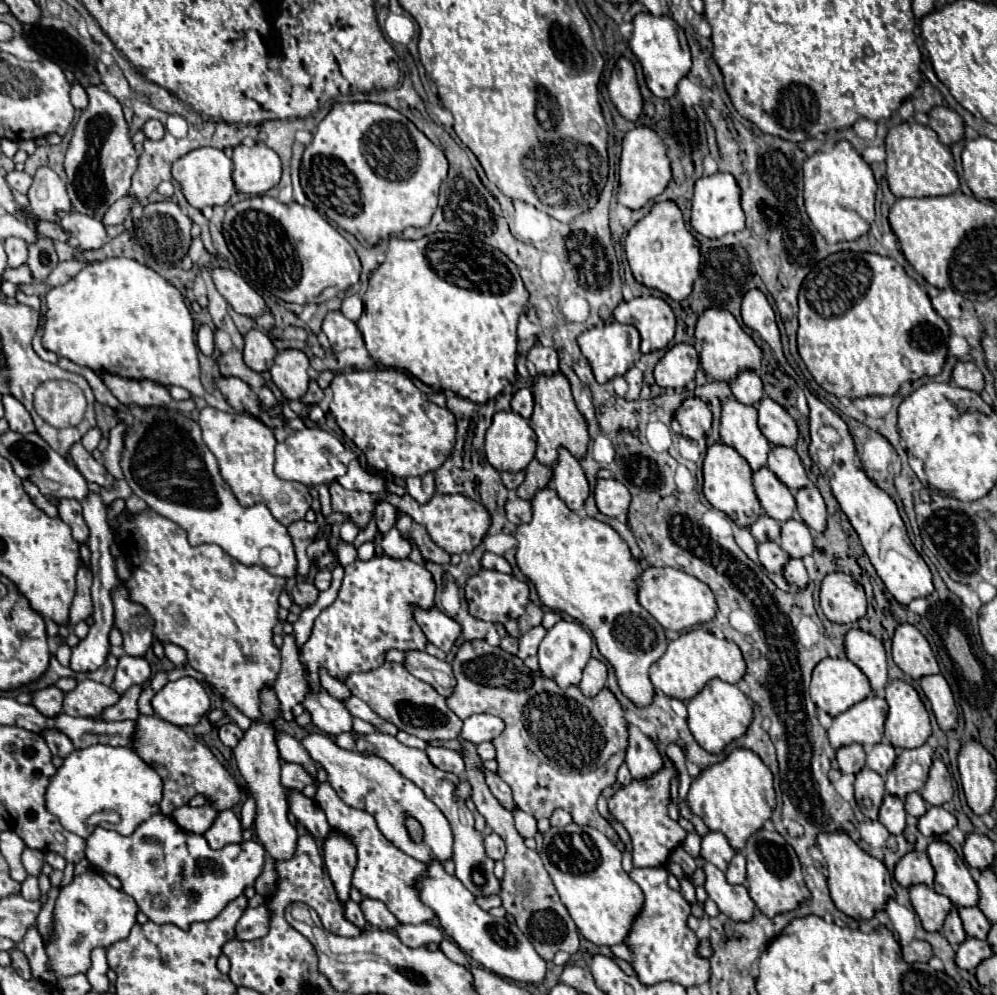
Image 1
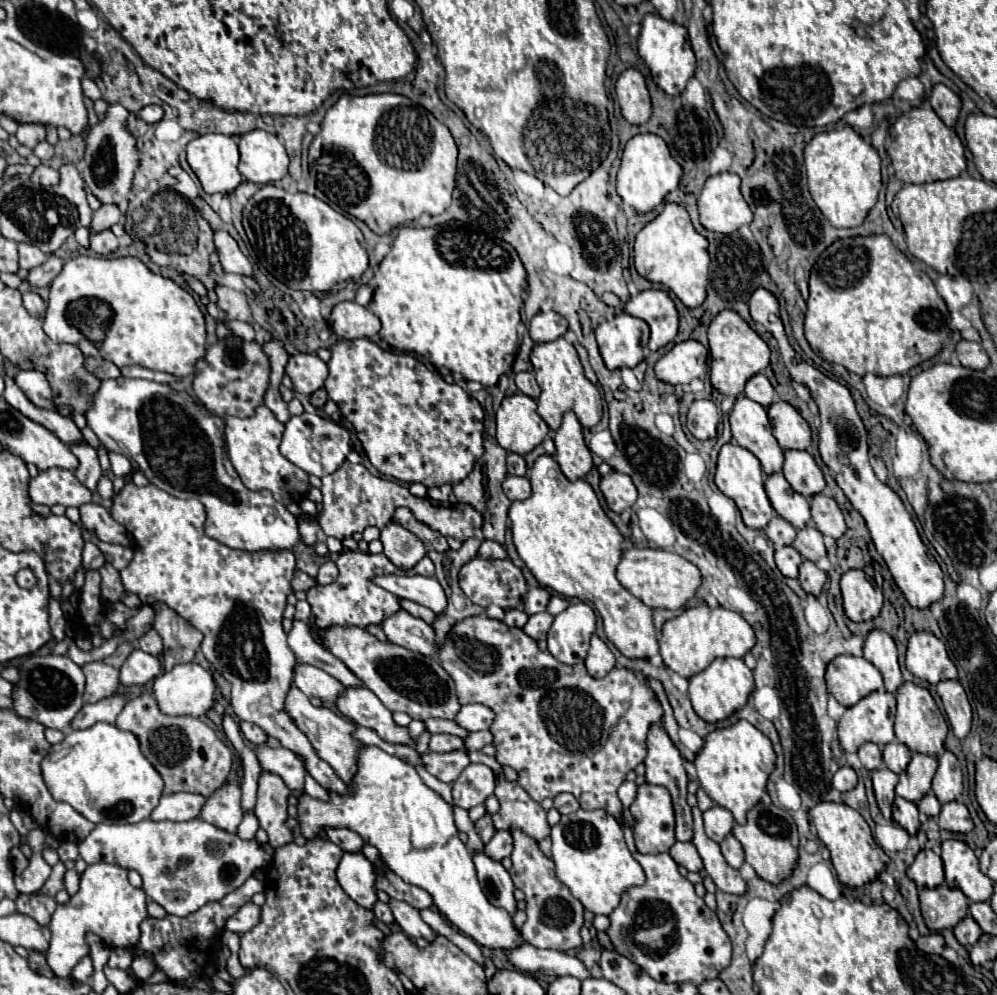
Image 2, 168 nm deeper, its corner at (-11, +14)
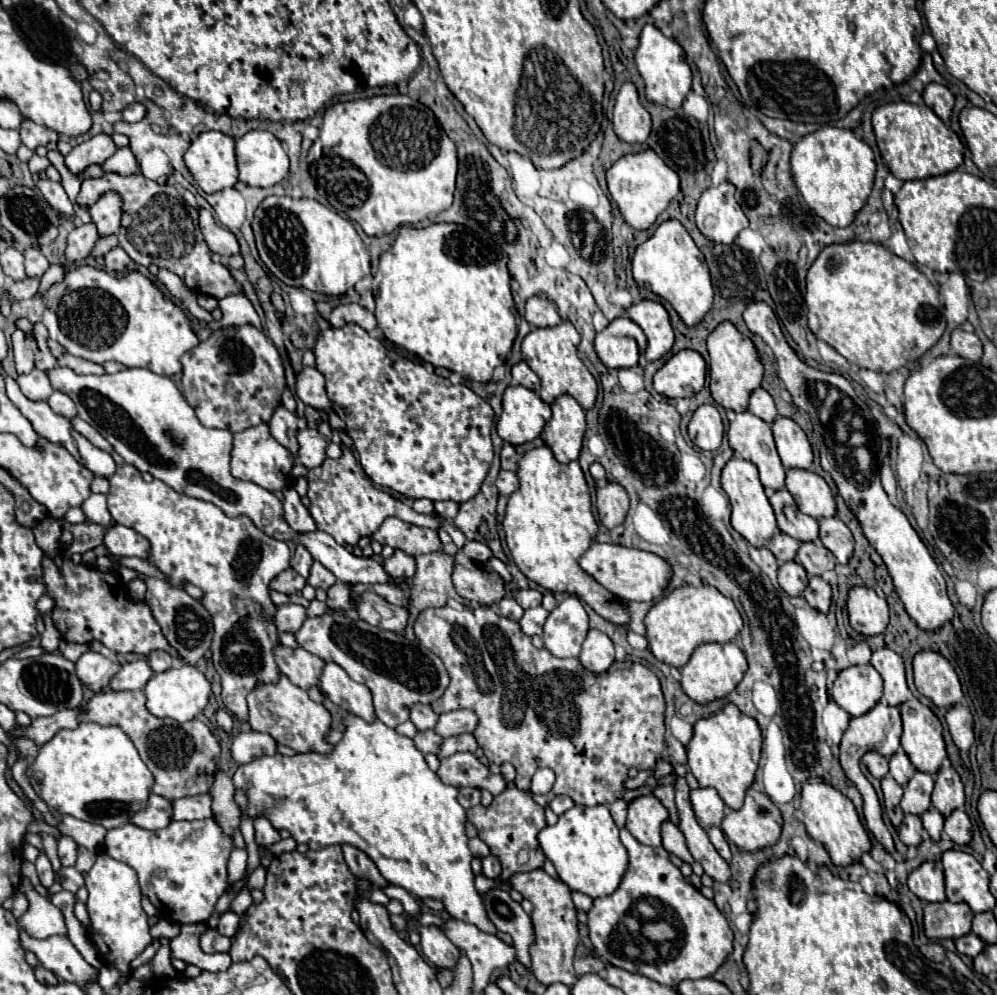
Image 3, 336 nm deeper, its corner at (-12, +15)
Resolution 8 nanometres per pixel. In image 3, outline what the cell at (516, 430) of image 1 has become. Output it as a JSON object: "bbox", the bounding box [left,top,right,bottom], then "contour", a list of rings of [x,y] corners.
{"bbox":[497,387,551,445],"contour":[[[507,387],[503,393],[503,413],[497,433],[511,445],[523,445],[537,439],[551,419],[551,407],[527,387]]]}

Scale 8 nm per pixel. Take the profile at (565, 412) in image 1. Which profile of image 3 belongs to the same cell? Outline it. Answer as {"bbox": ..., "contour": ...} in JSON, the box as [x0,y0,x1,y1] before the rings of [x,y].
{"bbox":[521,321,597,411],"contour":[[[561,321],[555,327],[535,327],[521,343],[523,361],[539,375],[541,389],[539,397],[545,403],[553,403],[559,395],[573,395],[577,403],[587,411],[595,405],[597,399],[597,381],[589,373],[589,369],[583,365],[583,361],[577,355],[579,345],[579,333],[571,325],[571,321]]]}

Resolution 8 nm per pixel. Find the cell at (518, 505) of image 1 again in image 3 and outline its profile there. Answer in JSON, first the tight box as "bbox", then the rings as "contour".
{"bbox":[497,469,519,495],"contour":[[[501,469],[499,477],[497,477],[497,489],[499,489],[499,493],[501,495],[511,495],[517,487],[519,487],[519,479],[517,479],[515,471]]]}

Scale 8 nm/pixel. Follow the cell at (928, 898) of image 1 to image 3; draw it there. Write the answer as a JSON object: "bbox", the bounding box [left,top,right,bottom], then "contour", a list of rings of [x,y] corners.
{"bbox":[925,903,973,939],"contour":[[[927,903],[925,935],[929,939],[959,939],[971,933],[973,911],[965,903]]]}

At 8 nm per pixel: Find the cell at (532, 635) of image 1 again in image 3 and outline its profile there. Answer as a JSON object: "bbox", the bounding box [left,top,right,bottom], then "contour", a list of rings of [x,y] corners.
{"bbox":[519,607,547,637],"contour":[[[535,607],[535,609],[527,609],[523,613],[523,617],[519,619],[519,625],[521,625],[521,631],[529,637],[533,635],[541,635],[543,633],[543,623],[547,619],[547,611],[543,607]]]}

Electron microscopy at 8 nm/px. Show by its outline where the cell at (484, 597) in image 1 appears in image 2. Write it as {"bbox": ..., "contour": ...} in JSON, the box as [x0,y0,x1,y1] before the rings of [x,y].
{"bbox":[460,558,528,608],"contour":[[[474,558],[460,570],[460,588],[464,594],[478,606],[488,606],[488,604],[498,604],[500,608],[518,608],[524,600],[524,594],[528,590],[526,578],[520,568],[512,564],[510,558],[506,560],[486,560],[486,558]]]}

